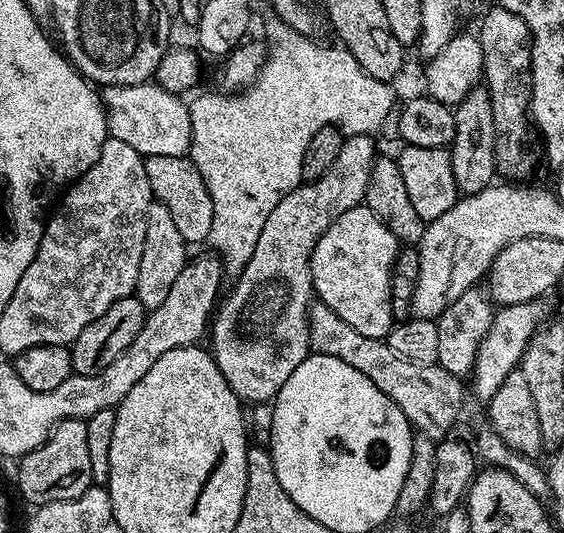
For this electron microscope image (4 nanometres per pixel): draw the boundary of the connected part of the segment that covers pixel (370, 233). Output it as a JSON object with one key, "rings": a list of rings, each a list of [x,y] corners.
{"rings":[[[364,205],[352,207],[347,209],[347,213],[343,213],[343,217],[335,217],[333,224],[319,237],[311,253],[308,282],[313,283],[314,289],[317,290],[316,298],[330,307],[339,317],[343,317],[343,321],[347,321],[351,329],[363,333],[363,337],[384,339],[395,322],[393,262],[397,259],[397,250],[399,244],[391,229],[387,229],[387,225],[383,225],[383,221],[379,221],[379,217],[375,217],[375,213],[371,213],[369,207]]]}

